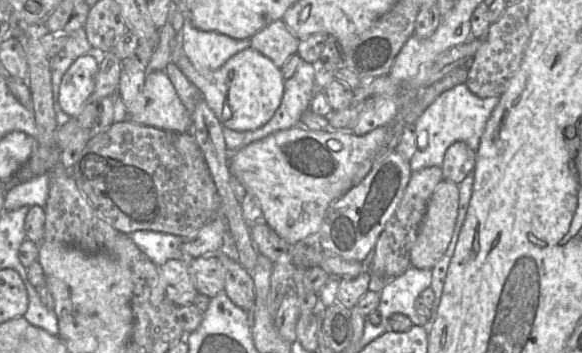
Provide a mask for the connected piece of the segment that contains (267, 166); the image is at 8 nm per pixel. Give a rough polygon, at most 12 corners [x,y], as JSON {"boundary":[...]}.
{"boundary":[[302,125],[230,153],[262,220],[295,245],[393,128]]}

